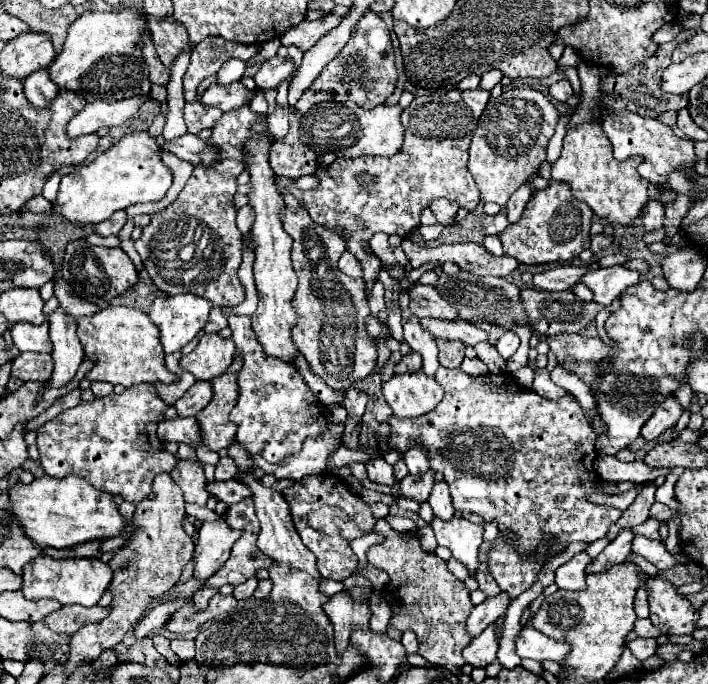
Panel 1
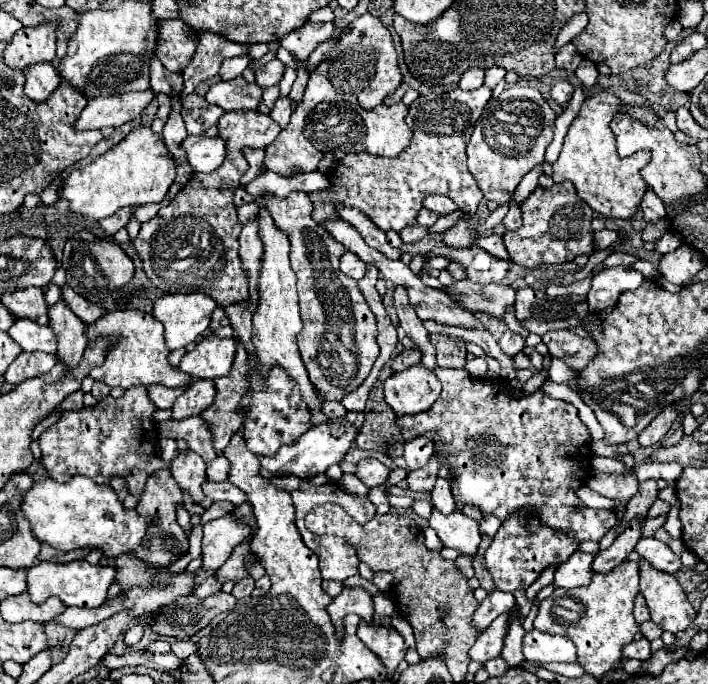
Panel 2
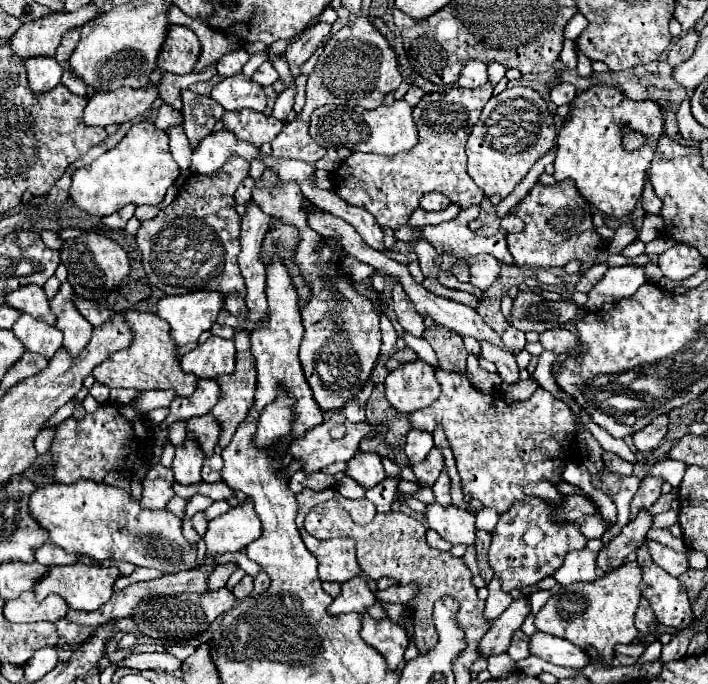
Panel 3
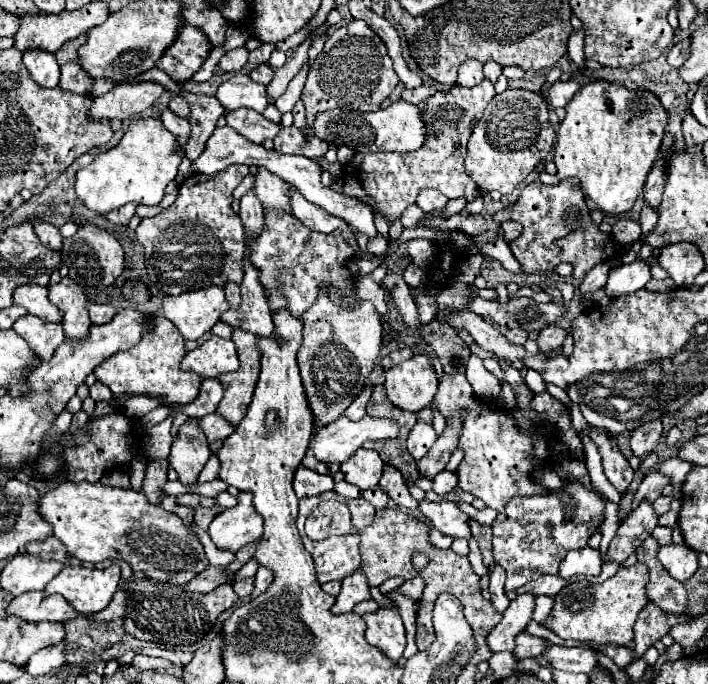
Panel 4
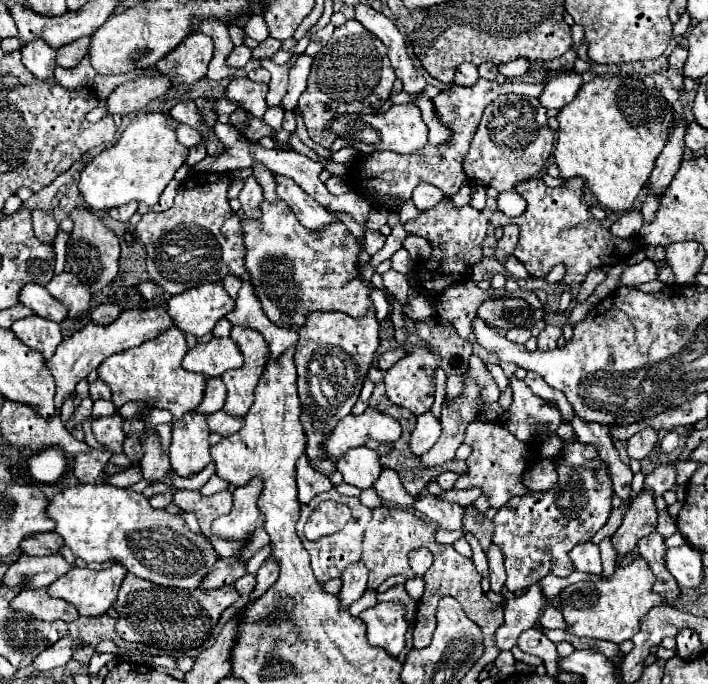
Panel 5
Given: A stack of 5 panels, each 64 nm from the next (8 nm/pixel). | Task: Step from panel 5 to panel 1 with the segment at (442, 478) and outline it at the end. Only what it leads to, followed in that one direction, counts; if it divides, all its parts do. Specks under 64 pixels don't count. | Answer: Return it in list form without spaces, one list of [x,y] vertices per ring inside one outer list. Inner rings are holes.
[[[444,480],[434,484],[430,498],[428,498],[428,504],[432,506],[434,516],[440,518],[440,520],[450,520],[454,516],[452,498],[450,498],[450,492],[448,492],[448,484],[444,484]]]

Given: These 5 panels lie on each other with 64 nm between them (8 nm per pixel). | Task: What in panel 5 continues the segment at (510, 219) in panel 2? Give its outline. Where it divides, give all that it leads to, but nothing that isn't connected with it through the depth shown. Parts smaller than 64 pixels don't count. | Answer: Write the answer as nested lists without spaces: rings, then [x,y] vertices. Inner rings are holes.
[[[508,224],[502,228],[504,230],[504,236],[498,240],[498,246],[496,246],[496,258],[502,262],[508,254],[514,252],[514,246],[518,242],[518,234],[520,234],[520,228],[516,224]]]

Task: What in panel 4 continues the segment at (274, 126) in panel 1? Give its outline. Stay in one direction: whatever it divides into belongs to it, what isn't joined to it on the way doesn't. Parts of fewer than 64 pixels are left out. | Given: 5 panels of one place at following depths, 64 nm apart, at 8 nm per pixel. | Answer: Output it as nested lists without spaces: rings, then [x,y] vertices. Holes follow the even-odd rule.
[[[304,64],[304,66],[302,66],[300,74],[298,74],[298,76],[294,76],[294,78],[290,80],[288,90],[286,90],[286,92],[284,92],[284,94],[274,102],[274,106],[280,110],[280,114],[290,112],[290,110],[292,110],[292,106],[296,104],[296,100],[300,98],[300,92],[302,92],[304,82],[306,82],[306,74],[308,74],[308,64]]]

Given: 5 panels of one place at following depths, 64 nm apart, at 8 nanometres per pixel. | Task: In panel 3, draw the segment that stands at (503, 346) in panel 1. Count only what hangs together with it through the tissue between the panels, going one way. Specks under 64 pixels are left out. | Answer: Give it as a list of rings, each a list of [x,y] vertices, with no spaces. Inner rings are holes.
[[[508,328],[504,334],[502,334],[502,342],[504,342],[504,346],[506,348],[510,348],[510,350],[516,350],[516,352],[520,352],[524,346],[526,346],[526,338],[524,338],[524,332],[520,332],[520,330],[516,330],[516,328]]]

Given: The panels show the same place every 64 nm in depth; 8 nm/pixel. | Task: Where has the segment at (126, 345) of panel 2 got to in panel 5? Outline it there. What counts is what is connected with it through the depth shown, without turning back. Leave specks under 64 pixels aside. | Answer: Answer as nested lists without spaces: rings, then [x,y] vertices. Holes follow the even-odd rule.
[[[170,326],[164,332],[160,332],[160,336],[104,360],[104,364],[100,364],[98,368],[98,378],[110,386],[112,402],[116,404],[116,408],[130,400],[144,400],[150,406],[170,410],[174,420],[180,420],[180,416],[184,416],[200,404],[206,386],[204,376],[186,372],[182,368],[182,358],[186,352],[188,346],[184,340],[184,332],[180,332],[176,326]]]

